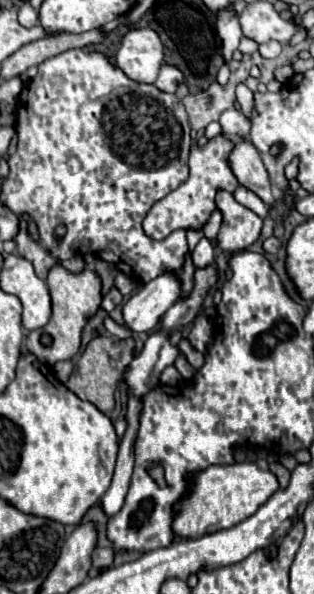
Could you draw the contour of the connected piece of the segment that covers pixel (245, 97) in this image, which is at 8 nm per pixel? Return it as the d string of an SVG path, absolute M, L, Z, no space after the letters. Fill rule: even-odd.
M238 83L238 87L236 87L236 99L238 99L240 107L244 109L244 113L250 115L252 113L252 91L244 83Z

